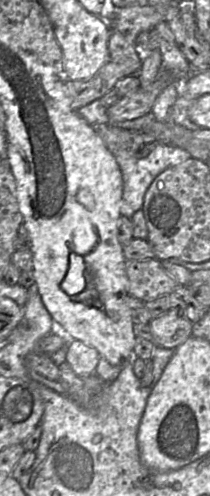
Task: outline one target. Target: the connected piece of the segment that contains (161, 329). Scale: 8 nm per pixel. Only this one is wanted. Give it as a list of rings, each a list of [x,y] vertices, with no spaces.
[[[170,309],[149,323],[153,343],[166,349],[176,349],[192,336],[193,323],[176,309]]]

